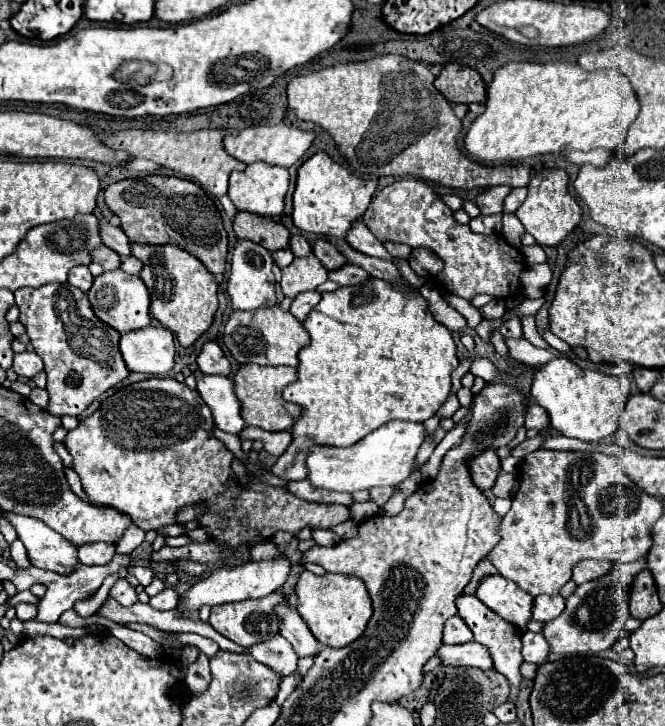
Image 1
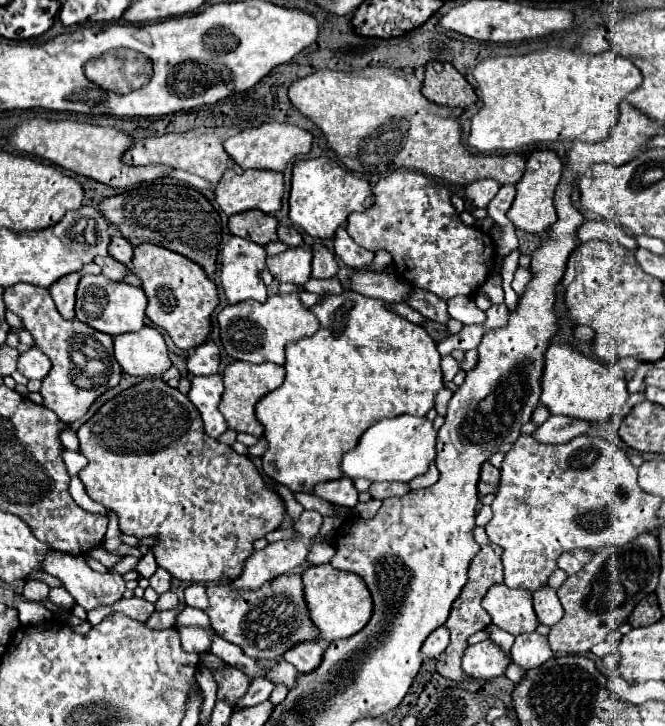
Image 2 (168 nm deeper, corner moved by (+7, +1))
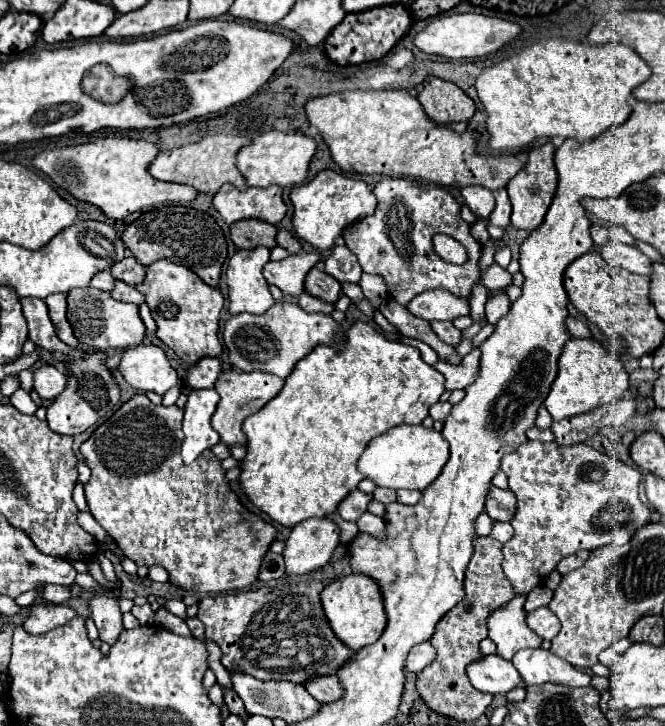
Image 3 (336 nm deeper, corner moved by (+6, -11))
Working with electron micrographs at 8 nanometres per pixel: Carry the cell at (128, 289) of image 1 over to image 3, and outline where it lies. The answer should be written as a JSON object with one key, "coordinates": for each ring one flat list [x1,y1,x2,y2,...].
{"coordinates":[[73,288,67,294,67,318,81,344,97,350,139,346,145,338,145,324,139,318,139,308,129,302,119,302,97,288]]}

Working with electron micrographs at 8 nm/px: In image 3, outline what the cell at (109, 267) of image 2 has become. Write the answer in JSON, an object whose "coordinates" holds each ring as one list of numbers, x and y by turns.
{"coordinates":[[115,280,115,286,113,286,111,296,117,298,117,300,121,300,121,302,133,302,133,304,145,302,143,294,135,286,129,286,129,284,121,282,121,280]]}

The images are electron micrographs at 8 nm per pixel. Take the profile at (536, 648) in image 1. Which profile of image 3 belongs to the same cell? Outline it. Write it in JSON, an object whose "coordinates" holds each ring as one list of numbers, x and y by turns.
{"coordinates":[[543,648,519,650,513,656,513,664,521,674,521,678,525,680,525,686,535,686,545,682,567,684,567,686,591,686,589,674,575,670,571,664,567,664,565,660]]}

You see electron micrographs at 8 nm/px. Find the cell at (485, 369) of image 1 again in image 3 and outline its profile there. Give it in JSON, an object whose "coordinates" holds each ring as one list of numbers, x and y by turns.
{"coordinates":[[473,348,463,360,461,364,447,364,443,360,439,360,439,364,435,364,435,368,445,376,445,388,447,390,457,390,457,388,467,388,479,372,479,348]]}

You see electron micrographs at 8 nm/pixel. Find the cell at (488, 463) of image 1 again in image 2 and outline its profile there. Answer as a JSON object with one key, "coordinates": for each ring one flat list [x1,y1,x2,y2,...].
{"coordinates":[[486,462,480,472,480,496,496,494,498,486,500,486,500,470,494,468,490,462]]}

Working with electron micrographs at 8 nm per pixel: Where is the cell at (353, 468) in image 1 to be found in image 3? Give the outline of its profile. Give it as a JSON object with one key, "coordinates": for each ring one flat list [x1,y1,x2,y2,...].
{"coordinates":[[402,424,373,438,367,444,363,456,359,458,359,472,381,488,425,490,441,474,447,460,449,460,449,444,439,432,429,430,422,424]]}

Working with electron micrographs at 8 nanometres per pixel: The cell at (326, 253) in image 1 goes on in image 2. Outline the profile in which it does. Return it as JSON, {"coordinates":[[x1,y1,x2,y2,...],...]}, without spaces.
{"coordinates":[[316,244,312,258,312,278,334,278,336,274,338,274,336,256,328,252,326,246]]}

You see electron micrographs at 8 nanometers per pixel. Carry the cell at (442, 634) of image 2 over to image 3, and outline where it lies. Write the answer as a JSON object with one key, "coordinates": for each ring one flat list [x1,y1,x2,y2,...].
{"coordinates":[[429,642,417,644,417,646,411,648,411,652,407,656,407,670,417,674,417,672,425,670,435,658,437,658,437,650]]}

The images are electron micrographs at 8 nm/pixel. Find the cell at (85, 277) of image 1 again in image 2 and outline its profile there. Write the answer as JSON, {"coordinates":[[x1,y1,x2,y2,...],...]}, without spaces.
{"coordinates":[[78,272,68,274,62,280,56,280,56,284,52,284,52,288,50,288,50,296,64,320,74,318,74,294,76,294,78,280,80,280]]}

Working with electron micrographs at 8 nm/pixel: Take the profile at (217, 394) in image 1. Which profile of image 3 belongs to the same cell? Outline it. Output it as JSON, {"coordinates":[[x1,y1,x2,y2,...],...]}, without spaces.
{"coordinates":[[193,390,189,394,183,418,183,446,181,456,185,464,191,464,203,450,209,450,219,442,219,434,211,426,211,416,219,404,217,390]]}

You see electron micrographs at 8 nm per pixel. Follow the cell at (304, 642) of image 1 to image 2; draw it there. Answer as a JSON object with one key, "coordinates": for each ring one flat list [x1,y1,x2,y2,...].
{"coordinates":[[302,642,302,644,294,646,292,650,288,650,284,654,284,660,294,664,298,668,298,672,308,674,320,666,326,646,328,644,322,644,322,642]]}

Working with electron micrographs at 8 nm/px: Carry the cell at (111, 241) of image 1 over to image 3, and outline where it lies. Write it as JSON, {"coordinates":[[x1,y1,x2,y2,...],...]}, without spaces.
{"coordinates":[[129,256,129,258,123,258,121,262,113,264,111,266,111,274,113,274,113,278,135,286,145,278,145,266,139,264,133,256]]}

